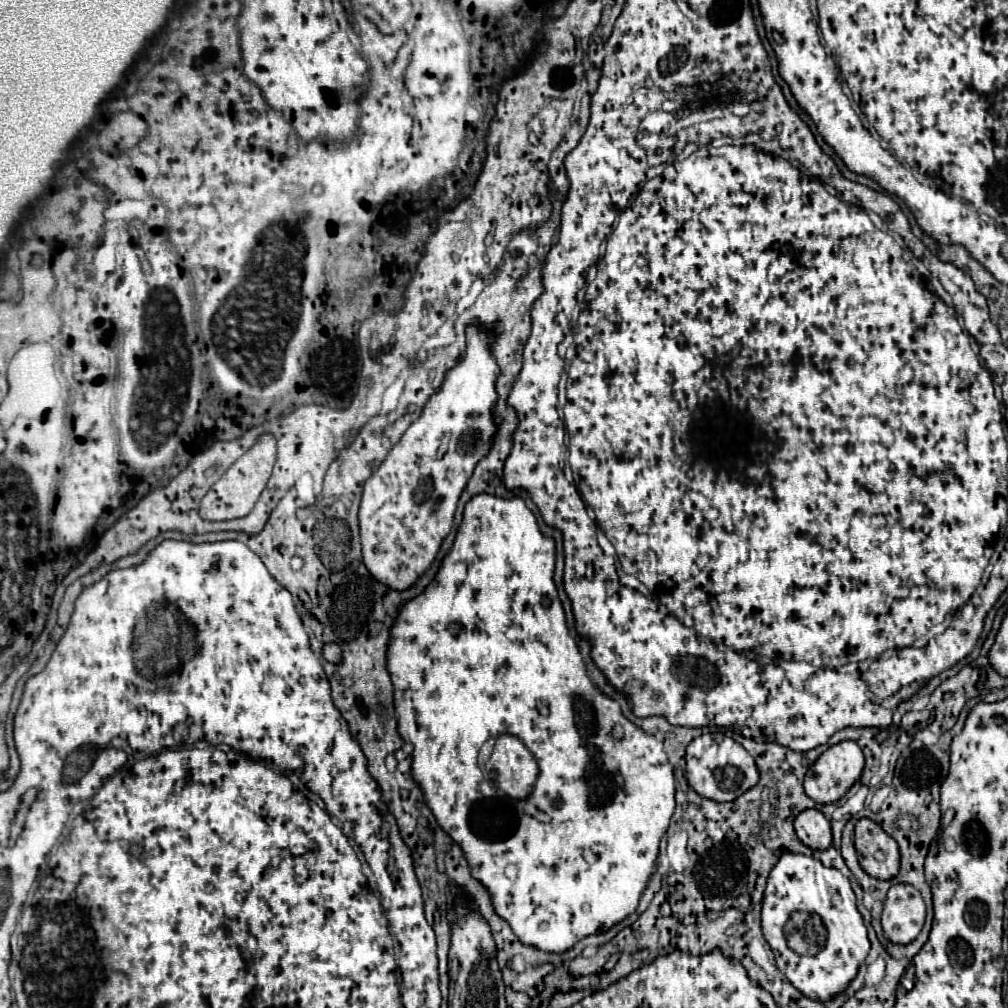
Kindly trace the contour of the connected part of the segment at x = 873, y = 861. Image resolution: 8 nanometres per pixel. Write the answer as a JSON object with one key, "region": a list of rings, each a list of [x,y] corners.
{"region":[[[859,819],[855,823],[855,849],[865,873],[875,879],[893,879],[899,873],[899,845],[879,823]]]}

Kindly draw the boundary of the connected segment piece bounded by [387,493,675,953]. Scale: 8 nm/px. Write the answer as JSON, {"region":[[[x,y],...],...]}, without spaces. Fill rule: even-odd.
{"region":[[[487,493],[475,495],[465,505],[463,523],[459,525],[457,539],[451,551],[447,553],[447,557],[443,559],[435,581],[425,589],[423,595],[403,605],[403,613],[399,613],[399,621],[395,621],[395,629],[391,629],[387,669],[395,685],[395,709],[399,709],[399,733],[405,741],[409,735],[409,741],[413,745],[413,777],[423,789],[425,801],[433,811],[437,823],[455,843],[461,845],[469,861],[471,875],[487,887],[487,891],[491,893],[495,913],[499,913],[499,917],[503,917],[511,925],[513,933],[527,945],[535,945],[537,949],[543,951],[561,953],[573,947],[579,939],[613,927],[615,923],[623,921],[637,909],[639,897],[651,873],[655,873],[659,843],[669,827],[669,819],[675,809],[675,777],[673,777],[673,765],[665,755],[663,743],[643,733],[643,729],[633,725],[629,719],[625,719],[619,703],[595,689],[583,665],[577,643],[569,635],[565,613],[553,583],[553,569],[555,569],[555,543],[553,539],[541,535],[535,515],[527,509],[523,499],[519,497],[501,499]],[[615,723],[621,723],[625,727],[625,737],[621,741],[615,741],[611,737],[611,729]],[[503,733],[519,737],[525,743],[525,747],[533,753],[539,765],[539,777],[535,781],[531,795],[527,797],[527,803],[533,805],[537,811],[545,813],[549,821],[539,821],[533,815],[527,815],[523,805],[515,805],[513,801],[505,803],[503,793],[485,781],[477,765],[479,749],[489,737],[497,737]]]}

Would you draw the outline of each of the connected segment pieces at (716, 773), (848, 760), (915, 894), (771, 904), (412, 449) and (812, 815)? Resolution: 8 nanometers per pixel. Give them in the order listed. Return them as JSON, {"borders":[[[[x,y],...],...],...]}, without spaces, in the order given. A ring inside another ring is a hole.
{"borders":[[[[703,733],[701,737],[693,739],[687,747],[687,781],[691,789],[707,799],[713,801],[735,801],[747,789],[757,785],[759,771],[753,757],[745,751],[745,747],[723,733]]],[[[855,741],[829,747],[807,771],[803,787],[815,803],[837,803],[859,781],[865,759]]],[[[907,883],[891,885],[881,915],[885,937],[903,945],[911,943],[919,935],[923,923],[925,903],[921,893]]],[[[783,853],[769,873],[761,907],[761,929],[775,955],[777,969],[789,979],[793,987],[797,987],[805,997],[815,1001],[831,1001],[835,995],[843,993],[857,977],[857,971],[871,947],[867,927],[861,913],[857,911],[855,893],[849,879],[843,877],[837,869],[825,867],[815,857],[795,853]],[[795,911],[821,915],[827,929],[827,943],[817,955],[801,957],[787,947],[783,925]]],[[[477,325],[467,327],[467,351],[459,359],[459,365],[455,365],[445,375],[441,389],[427,401],[421,417],[409,425],[401,441],[385,457],[383,465],[365,483],[361,509],[359,509],[363,563],[367,565],[369,573],[389,589],[395,591],[409,589],[431,567],[443,539],[451,531],[453,515],[461,491],[465,489],[477,461],[489,453],[489,445],[495,433],[491,405],[495,405],[495,397],[497,397],[495,379],[499,373],[497,361],[487,351],[487,345],[491,341],[493,341],[493,333],[481,331]]],[[[807,809],[799,813],[799,817],[795,817],[795,833],[813,851],[831,847],[831,825],[817,809]]]]}

